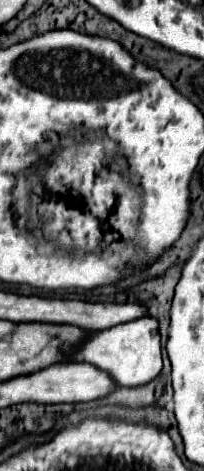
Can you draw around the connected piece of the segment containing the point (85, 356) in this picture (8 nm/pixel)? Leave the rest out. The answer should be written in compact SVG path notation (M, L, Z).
M151 316L131 320L121 326L113 326L109 330L101 330L89 338L87 344L81 346L73 354L75 362L89 362L103 370L111 370L115 382L121 386L143 386L159 376L163 370L161 360L161 336L159 336L159 322Z

